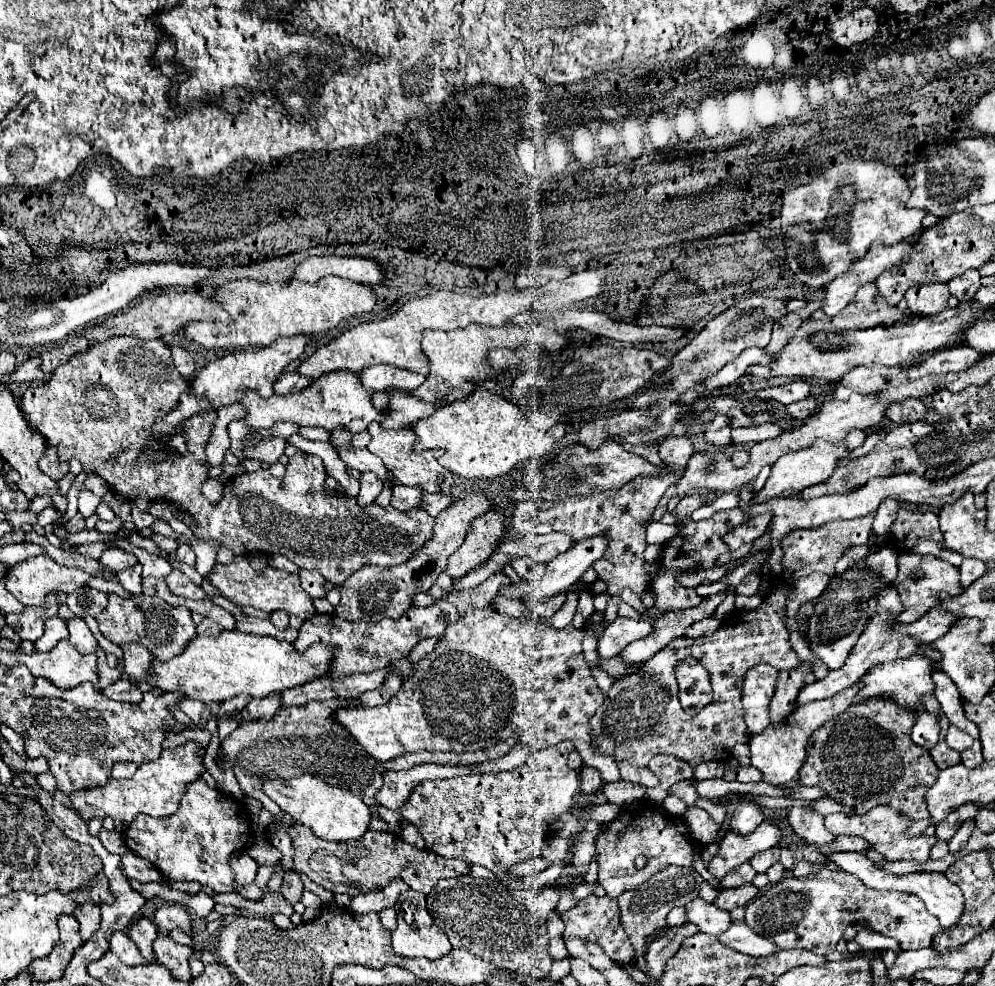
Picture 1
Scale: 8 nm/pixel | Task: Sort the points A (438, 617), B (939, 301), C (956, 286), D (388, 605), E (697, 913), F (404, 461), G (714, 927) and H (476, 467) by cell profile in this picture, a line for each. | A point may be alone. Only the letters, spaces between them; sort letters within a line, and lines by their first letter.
A
B
C
D
E G
F
H

